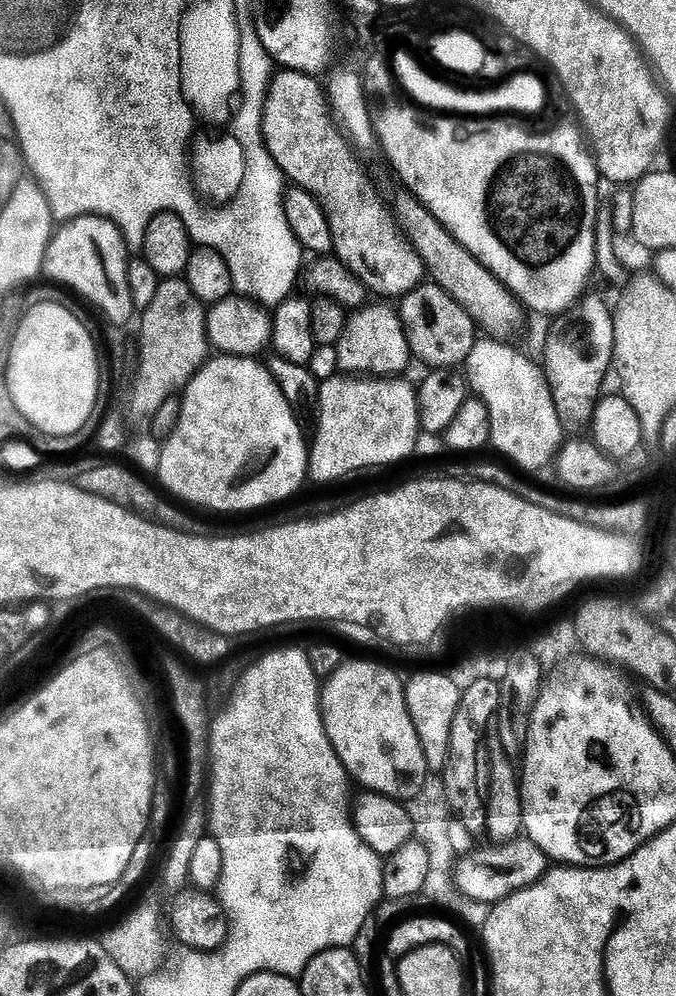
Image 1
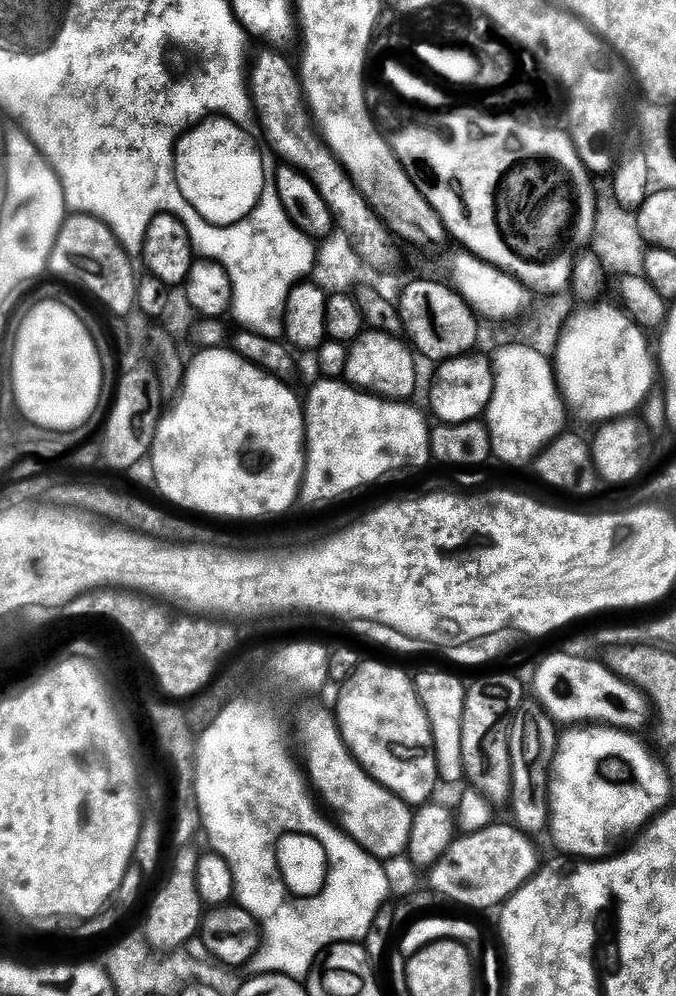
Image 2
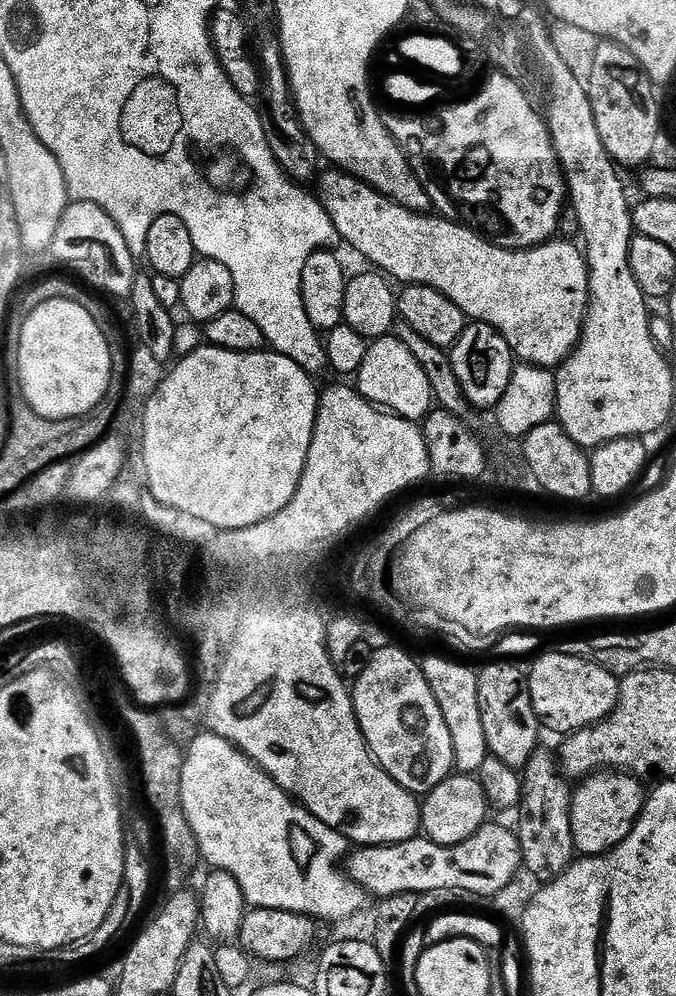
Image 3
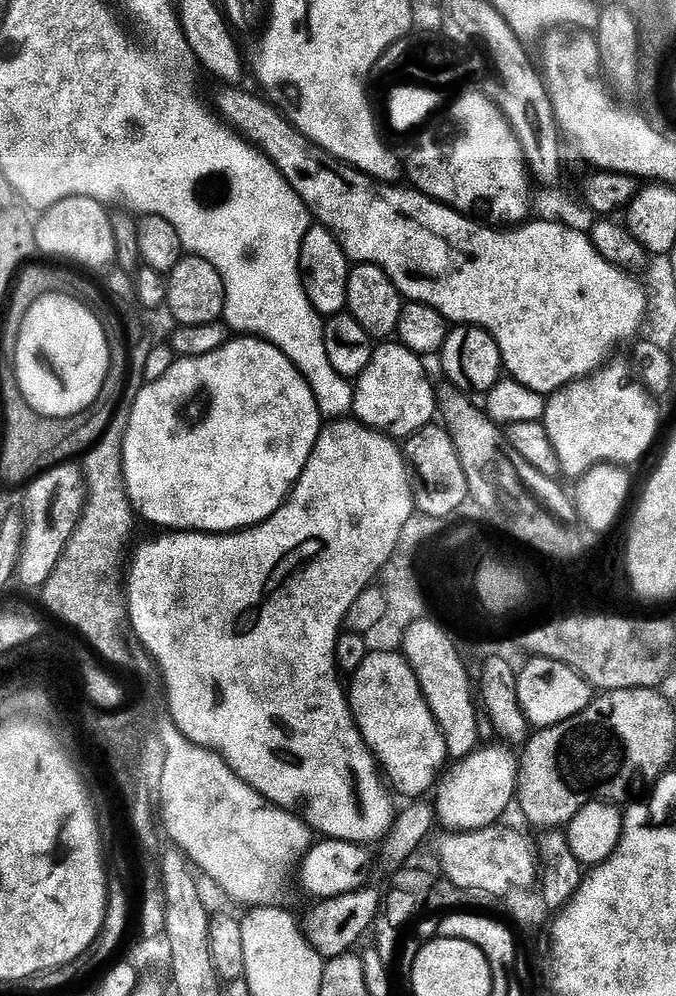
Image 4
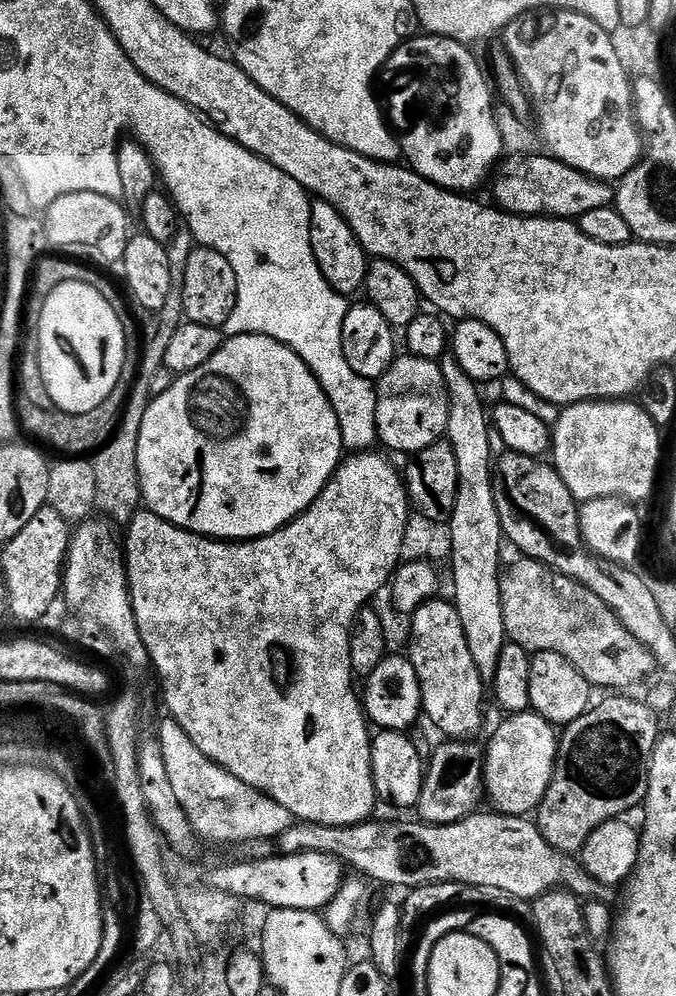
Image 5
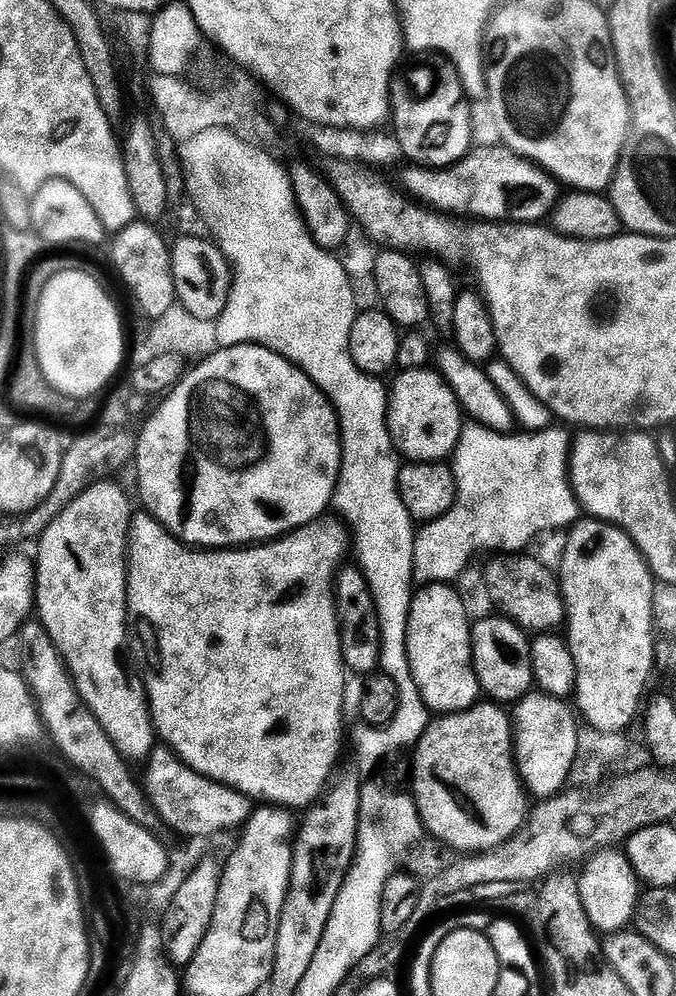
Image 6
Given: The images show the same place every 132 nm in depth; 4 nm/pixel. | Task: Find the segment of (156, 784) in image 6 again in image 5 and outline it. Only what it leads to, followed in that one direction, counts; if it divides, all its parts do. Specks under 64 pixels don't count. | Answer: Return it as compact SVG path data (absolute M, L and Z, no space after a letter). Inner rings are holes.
M164 718L158 739L166 762L166 774L170 774L170 783L174 785L174 794L178 794L178 802L182 802L182 810L186 810L186 818L190 818L193 833L200 840L233 846L245 844L248 840L275 840L294 823L290 810L278 806L278 802L246 786L225 768L206 758L206 754L190 742L186 730L182 730L176 720Z

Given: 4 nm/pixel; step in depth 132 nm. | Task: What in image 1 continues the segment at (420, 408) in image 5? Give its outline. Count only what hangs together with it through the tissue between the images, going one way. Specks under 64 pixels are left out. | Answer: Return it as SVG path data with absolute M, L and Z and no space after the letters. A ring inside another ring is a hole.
M376 302L371 306L365 306L359 310L353 311L346 322L346 330L342 330L342 338L336 343L338 350L338 366L340 372L344 374L359 374L364 378L396 378L408 368L408 363L413 363L414 357L408 339L404 333L404 327L400 321L397 309L395 307L387 308L387 303Z

